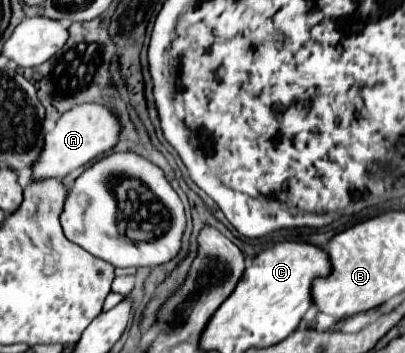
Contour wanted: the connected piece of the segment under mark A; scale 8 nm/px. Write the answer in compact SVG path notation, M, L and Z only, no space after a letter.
M83 103L77 105L57 121L55 129L45 135L45 147L31 169L31 179L45 179L45 177L65 177L69 171L75 171L87 165L91 159L97 159L109 153L121 137L121 121L119 117L101 103Z

